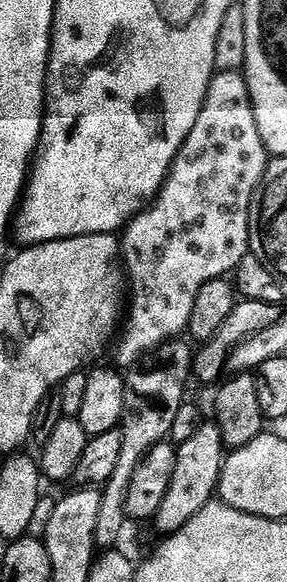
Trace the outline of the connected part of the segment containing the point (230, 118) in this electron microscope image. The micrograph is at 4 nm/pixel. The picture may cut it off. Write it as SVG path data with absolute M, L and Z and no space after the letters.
M217 71L209 83L209 92L199 117L169 167L165 184L152 202L129 220L120 236L119 251L128 282L129 279L133 282L133 300L130 303L128 300L127 322L119 335L118 368L136 368L141 355L163 346L176 335L184 336L189 330L195 299L204 283L236 272L245 255L250 254L249 210L270 158L263 137L259 137L259 125L255 121L244 74L241 71Z

